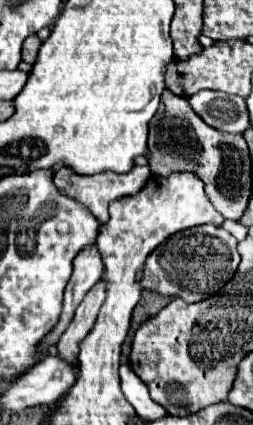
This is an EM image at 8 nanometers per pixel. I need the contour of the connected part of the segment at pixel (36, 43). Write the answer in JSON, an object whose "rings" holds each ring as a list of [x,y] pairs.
{"rings":[[[36,36],[26,38],[26,42],[22,44],[22,60],[24,60],[26,64],[34,64],[38,48],[40,48],[40,40],[38,40]]]}

